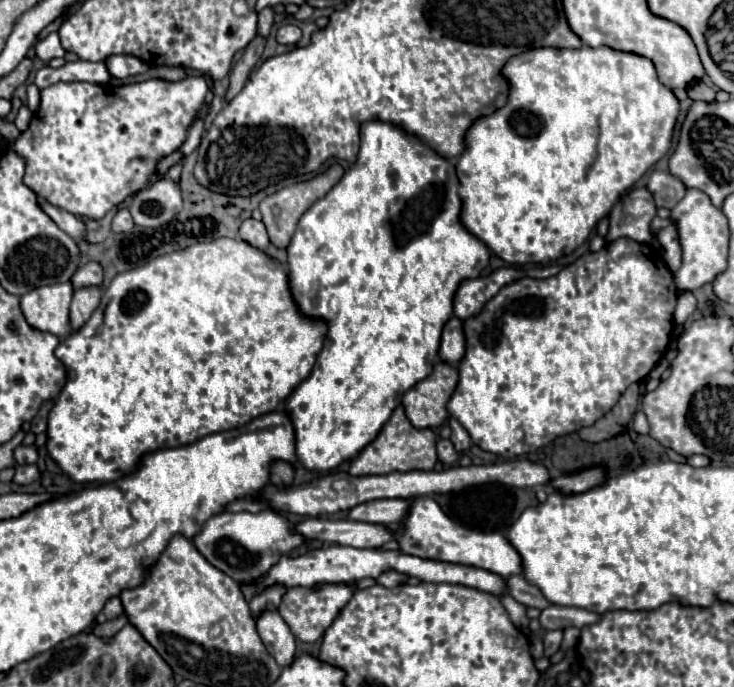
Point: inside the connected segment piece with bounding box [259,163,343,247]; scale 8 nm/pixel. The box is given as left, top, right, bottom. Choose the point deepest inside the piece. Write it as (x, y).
(281, 211)

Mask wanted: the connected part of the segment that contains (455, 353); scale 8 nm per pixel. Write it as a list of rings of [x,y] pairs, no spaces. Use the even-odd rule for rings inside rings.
[[[451,317],[441,335],[441,347],[439,347],[439,357],[441,361],[449,365],[457,365],[461,357],[465,355],[465,335],[463,335],[463,321],[457,317]]]

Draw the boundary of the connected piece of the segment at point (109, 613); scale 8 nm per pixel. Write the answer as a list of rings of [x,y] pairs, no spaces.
[[[113,597],[107,601],[105,609],[97,615],[97,623],[103,623],[103,621],[111,621],[111,619],[117,619],[123,615],[123,605],[121,605],[121,599],[119,597]]]

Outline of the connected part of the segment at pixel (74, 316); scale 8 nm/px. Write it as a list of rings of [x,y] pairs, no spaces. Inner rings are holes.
[[[85,287],[85,289],[79,289],[73,293],[73,303],[71,303],[71,313],[69,313],[71,333],[79,331],[85,325],[85,321],[97,309],[99,301],[101,301],[99,287]]]

